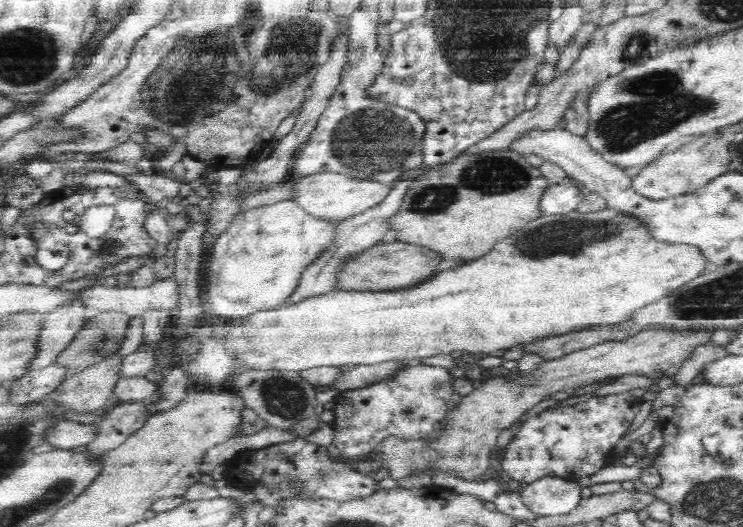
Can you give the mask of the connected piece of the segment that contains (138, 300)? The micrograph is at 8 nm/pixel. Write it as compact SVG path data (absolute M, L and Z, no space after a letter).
M173 277L167 279L156 280L150 286L146 287L112 287L96 285L91 291L88 289L83 298L85 305L90 308L91 311L120 311L133 315L142 315L145 312L150 311L162 311L174 315L179 303L179 292L177 282Z

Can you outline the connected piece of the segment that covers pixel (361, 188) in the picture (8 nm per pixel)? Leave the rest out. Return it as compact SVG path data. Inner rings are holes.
M314 172L314 174L301 177L298 179L299 188L296 191L295 198L297 202L302 202L304 209L308 213L316 216L323 216L324 218L333 218L336 220L347 219L352 214L358 214L368 208L377 206L382 202L396 180L390 182L378 182L377 180L370 180L369 178L356 178L343 172Z

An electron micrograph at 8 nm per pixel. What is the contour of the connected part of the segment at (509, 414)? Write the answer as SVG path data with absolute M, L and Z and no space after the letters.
M661 322L644 326L634 336L601 342L584 350L568 354L558 360L542 362L539 369L532 374L518 374L510 378L492 377L477 383L469 396L464 397L457 409L450 414L450 432L444 436L432 450L422 442L400 442L398 438L388 438L379 450L370 458L383 463L380 476L391 476L398 480L412 476L415 469L427 465L440 465L444 471L454 471L456 475L474 482L486 482L487 470L491 462L489 452L497 442L503 429L519 420L529 409L540 403L555 391L572 391L600 381L605 377L618 377L625 374L641 374L648 378L670 378L689 361L694 351L702 344L710 343L712 332L716 328L700 326L678 330Z

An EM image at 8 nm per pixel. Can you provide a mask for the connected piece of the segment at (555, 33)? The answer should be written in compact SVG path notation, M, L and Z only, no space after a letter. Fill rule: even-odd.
M574 2L568 4L564 12L550 25L549 41L554 44L556 52L560 54L570 44L570 40L583 24L584 15L585 12L580 9L578 2Z

